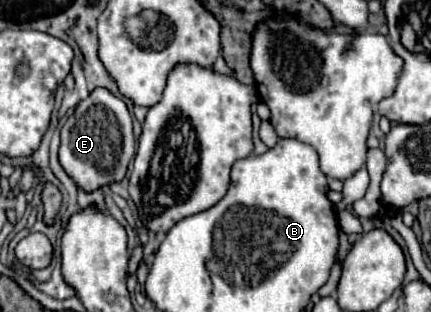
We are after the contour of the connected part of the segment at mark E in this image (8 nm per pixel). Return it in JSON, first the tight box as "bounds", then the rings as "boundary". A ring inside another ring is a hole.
{"bounds":[58,88,134,192],"boundary":[[[108,88],[92,90],[90,96],[76,106],[74,114],[62,126],[62,144],[58,152],[60,164],[86,192],[122,180],[130,160],[134,158],[134,152],[132,116],[128,106]]]}

